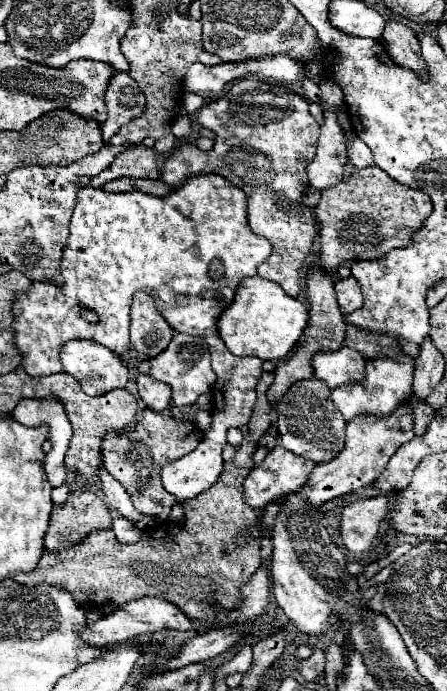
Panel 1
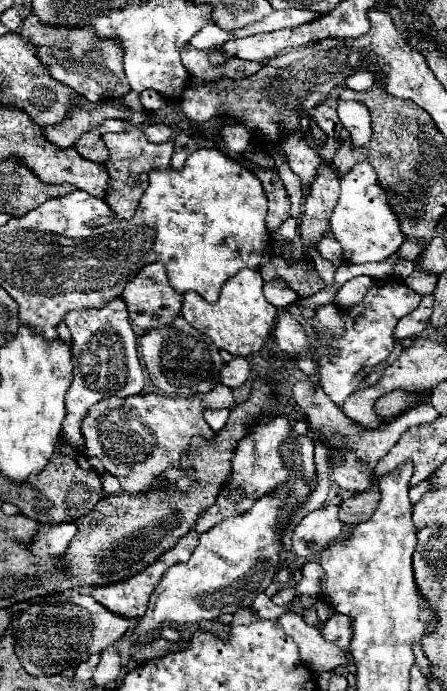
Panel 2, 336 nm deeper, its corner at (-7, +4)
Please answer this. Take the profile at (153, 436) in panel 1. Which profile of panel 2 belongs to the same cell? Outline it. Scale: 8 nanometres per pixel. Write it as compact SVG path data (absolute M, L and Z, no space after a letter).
M218 383L210 393L206 395L192 395L186 399L174 399L174 397L164 397L158 393L146 393L146 395L134 395L134 397L108 397L98 401L94 407L88 409L88 415L84 417L82 423L82 435L86 441L86 449L84 453L88 457L98 457L102 461L102 465L106 467L106 471L110 475L114 475L122 489L126 493L142 493L150 489L150 483L166 469L172 469L174 465L180 463L180 455L184 455L188 451L188 443L194 435L204 437L204 439L212 439L216 433L210 429L210 425L204 421L202 413L206 407L210 409L224 409L224 407L232 407L234 403L234 395L232 389Z

